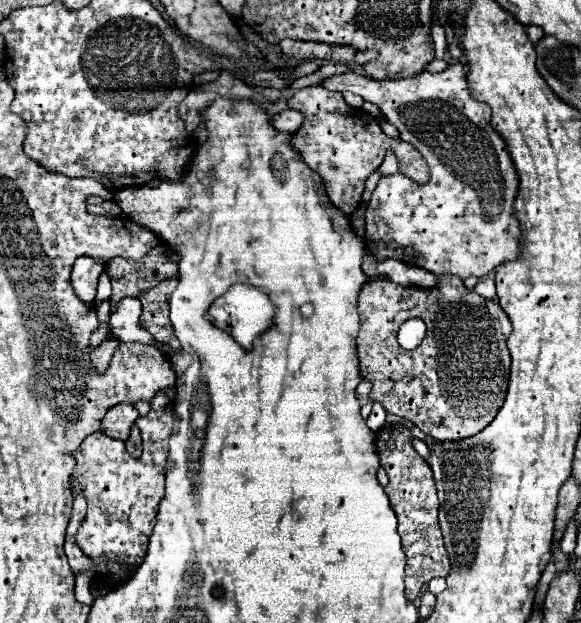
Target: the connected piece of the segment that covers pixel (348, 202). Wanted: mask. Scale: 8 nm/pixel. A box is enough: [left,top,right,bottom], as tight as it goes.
[288,86,430,216]

